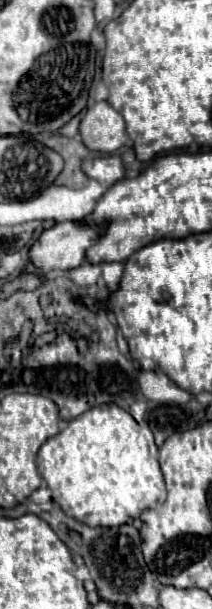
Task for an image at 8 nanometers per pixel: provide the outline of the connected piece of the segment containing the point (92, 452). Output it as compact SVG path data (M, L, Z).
M100 405L68 421L64 431L40 447L36 465L52 491L52 499L62 507L62 511L90 527L132 523L142 515L142 511L156 509L166 499L166 479L160 467L160 447L155 444L152 431L148 425L134 421L134 417L118 405Z

